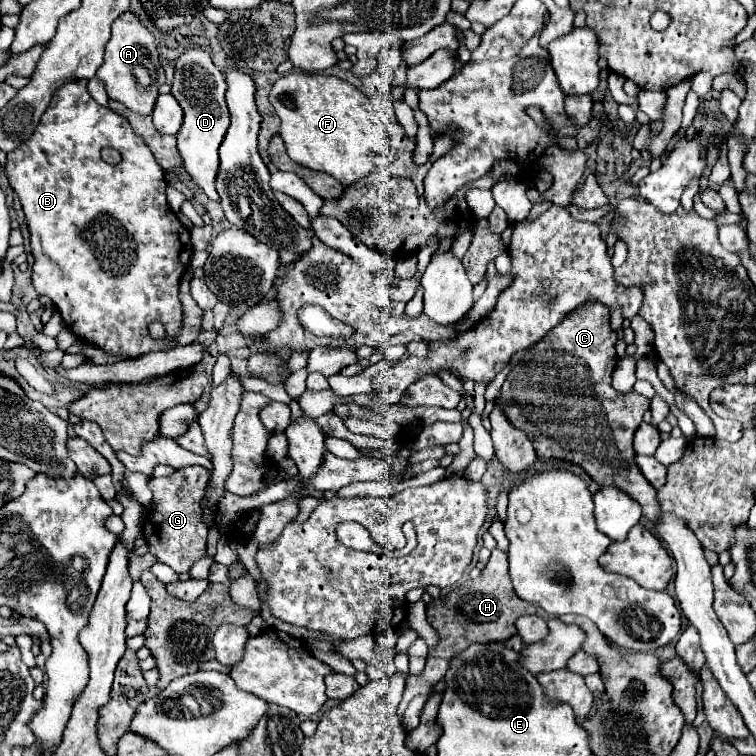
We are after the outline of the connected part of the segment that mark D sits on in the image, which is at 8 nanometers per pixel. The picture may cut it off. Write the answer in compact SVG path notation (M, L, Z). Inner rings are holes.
M191 49L175 61L175 79L171 95L183 107L183 127L177 133L177 151L183 159L183 169L199 185L209 199L219 201L215 188L219 145L229 127L229 111L225 105L227 81L225 75L213 65L211 57L203 49Z

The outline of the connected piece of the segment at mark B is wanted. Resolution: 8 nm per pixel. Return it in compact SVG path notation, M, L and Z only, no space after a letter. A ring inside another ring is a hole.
M73 79L69 83L63 83L63 87L55 89L55 95L53 95L47 111L43 113L33 137L27 143L23 143L19 149L15 149L13 153L7 155L5 175L7 175L9 185L13 187L13 191L17 193L21 205L23 205L25 221L27 221L27 227L31 233L31 253L35 259L35 263L33 263L33 287L39 295L45 295L53 301L53 305L61 313L67 327L73 333L77 333L81 339L85 339L93 345L99 345L103 351L107 351L111 355L137 357L145 351L165 351L165 349L175 347L173 337L179 333L179 327L183 321L181 301L177 297L179 295L179 281L181 281L183 273L189 269L189 259L191 259L191 251L193 251L191 241L189 241L189 231L181 225L175 211L171 211L171 207L167 203L163 169L159 167L159 163L155 163L155 155L151 155L151 149L139 139L139 135L135 135L135 131L131 129L127 119L123 119L121 115L117 115L109 107L99 105L87 93L87 79ZM105 147L117 149L121 153L121 161L117 165L109 165L101 159L101 151ZM153 321L161 321L167 327L167 337L163 341L153 341L147 335L147 325Z

